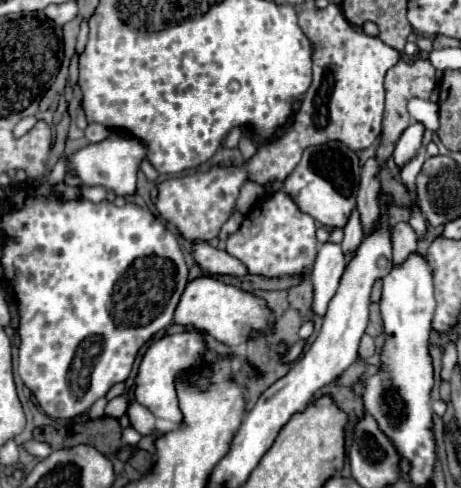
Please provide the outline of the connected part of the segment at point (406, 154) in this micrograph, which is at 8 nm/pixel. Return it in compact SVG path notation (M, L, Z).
M418 122L410 124L402 132L402 136L394 148L394 160L398 166L404 166L408 160L412 160L416 156L416 150L420 148L420 142L422 142L422 134L424 134L424 126Z

